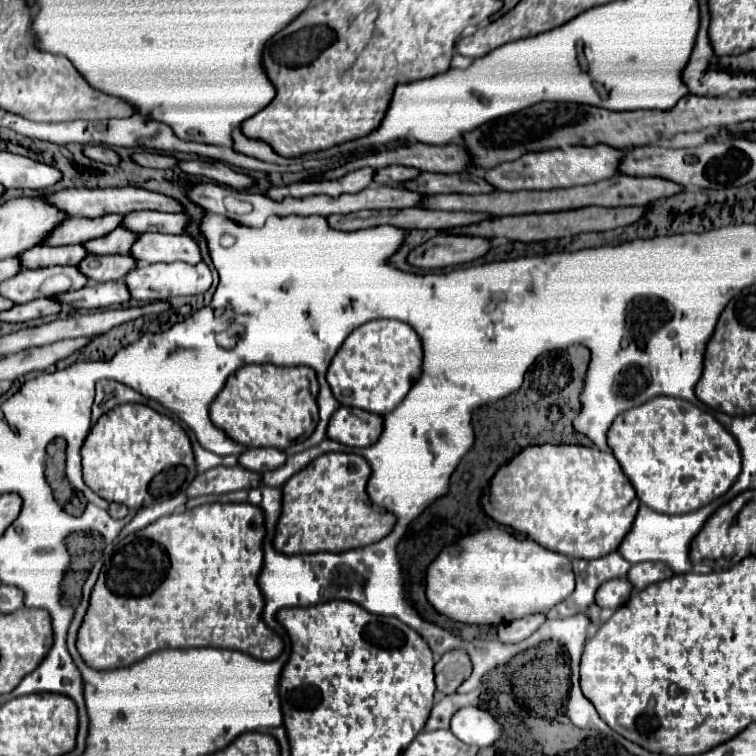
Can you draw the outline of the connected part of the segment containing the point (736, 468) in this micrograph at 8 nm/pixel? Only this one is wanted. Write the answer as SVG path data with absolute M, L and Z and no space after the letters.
M658 396L644 406L636 406L618 414L606 432L606 438L614 458L634 486L638 500L652 510L660 510L662 514L686 514L706 506L734 484L742 468L740 448L732 434L722 428L722 424L712 414L692 406L690 402L682 402L682 398Z

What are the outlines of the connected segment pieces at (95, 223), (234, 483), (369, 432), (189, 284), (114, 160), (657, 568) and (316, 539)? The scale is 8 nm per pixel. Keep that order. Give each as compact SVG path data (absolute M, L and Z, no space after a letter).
M106 214L102 218L66 218L66 222L60 222L44 240L42 246L68 246L68 244L82 244L90 238L100 238L108 234L110 230L118 228L122 222L122 216L118 214Z
M216 466L212 470L206 470L204 474L198 474L192 480L192 484L188 486L188 496L194 498L204 494L226 494L230 490L254 486L260 486L260 474L254 474L252 470L242 470L242 466Z
M340 406L328 424L328 438L352 448L374 444L382 432L382 418L378 414L350 410Z
M172 262L172 264L142 264L126 276L126 286L130 290L132 300L142 302L156 302L168 300L172 296L192 296L202 294L212 286L212 272L204 262L186 264L186 262Z
M84 146L82 154L88 156L90 160L96 160L96 162L102 162L102 164L116 166L120 162L120 156L114 150L110 150L108 146Z
M640 562L628 570L626 580L630 580L630 584L636 590L644 590L646 586L650 586L654 582L670 578L672 574L674 572L668 566L662 566L662 562Z
M328 452L310 462L282 486L282 514L276 524L274 548L284 554L346 552L384 538L396 518L370 502L366 482L370 466L362 456Z

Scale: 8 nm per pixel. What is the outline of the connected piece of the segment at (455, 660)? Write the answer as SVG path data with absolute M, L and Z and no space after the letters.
M464 650L446 652L434 666L436 690L442 694L454 694L456 688L470 676L472 662Z

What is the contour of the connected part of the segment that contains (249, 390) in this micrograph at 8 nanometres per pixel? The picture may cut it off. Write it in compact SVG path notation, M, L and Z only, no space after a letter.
M248 364L238 368L226 380L220 394L210 404L210 420L216 428L226 432L234 442L242 446L274 446L274 448L288 448L294 442L306 440L314 426L318 424L318 380L316 372L310 366L274 366L274 364Z

